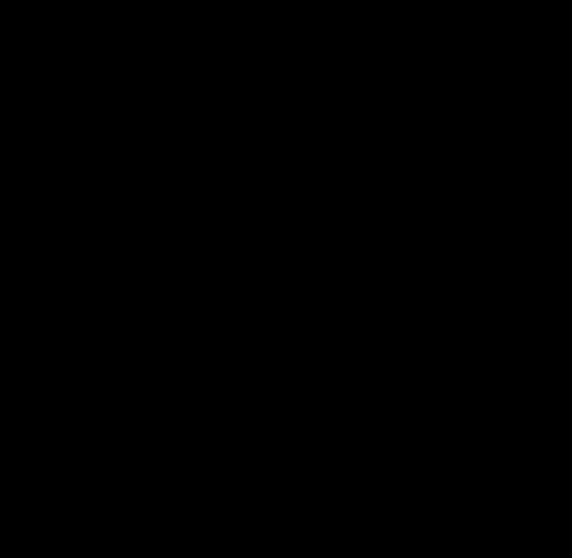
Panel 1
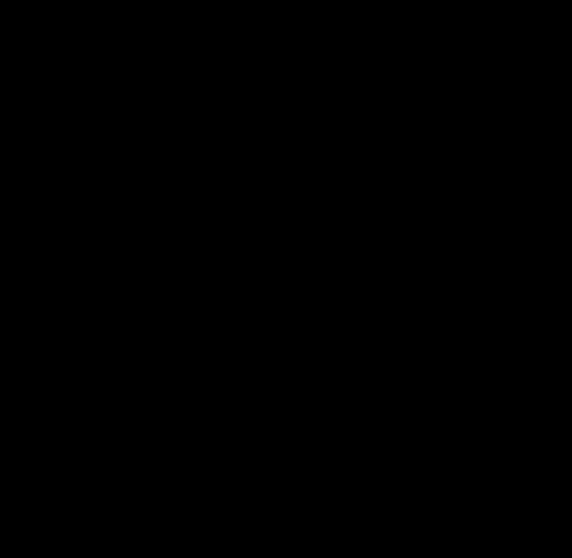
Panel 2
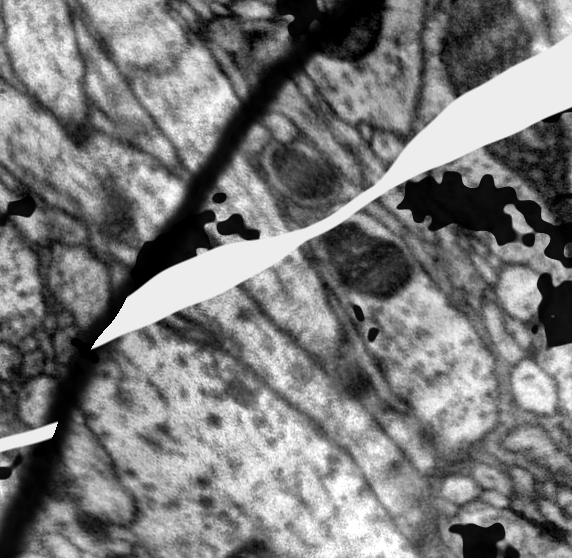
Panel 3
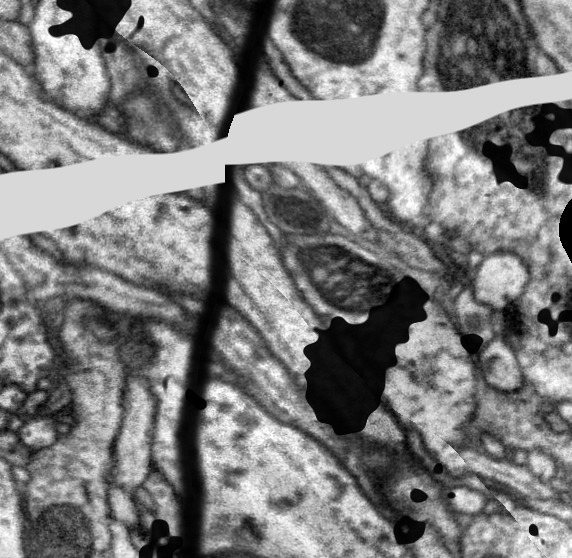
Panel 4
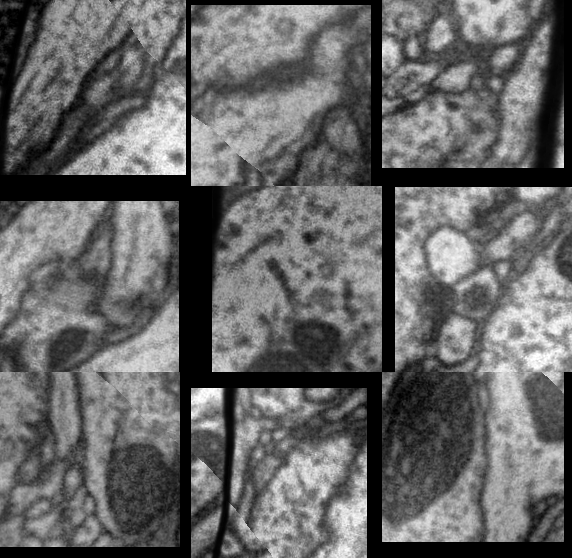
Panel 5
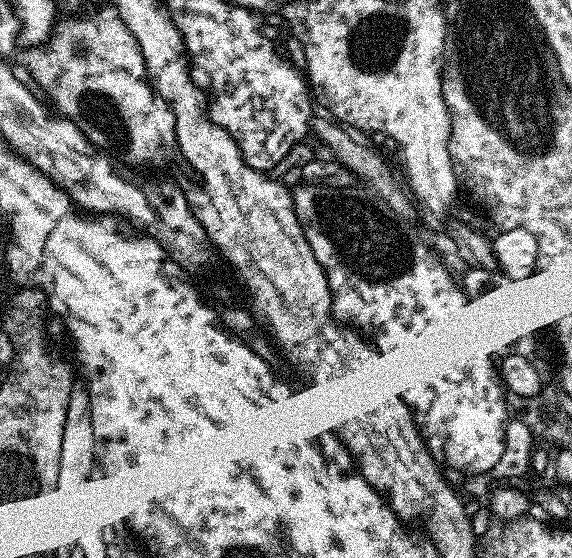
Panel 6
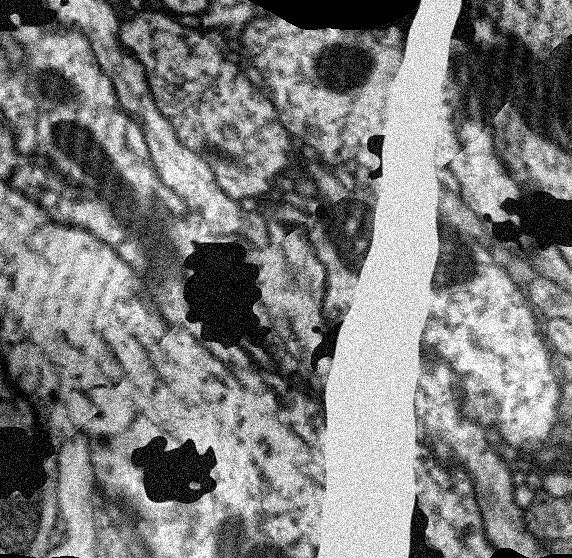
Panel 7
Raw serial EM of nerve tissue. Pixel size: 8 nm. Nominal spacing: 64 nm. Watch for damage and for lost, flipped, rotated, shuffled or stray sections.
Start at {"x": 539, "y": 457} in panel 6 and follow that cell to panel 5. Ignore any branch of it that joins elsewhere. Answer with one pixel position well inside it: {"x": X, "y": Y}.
{"x": 411, "y": 48}

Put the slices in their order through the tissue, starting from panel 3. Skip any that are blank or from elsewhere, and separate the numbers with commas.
3, 4, 5, 6, 7

